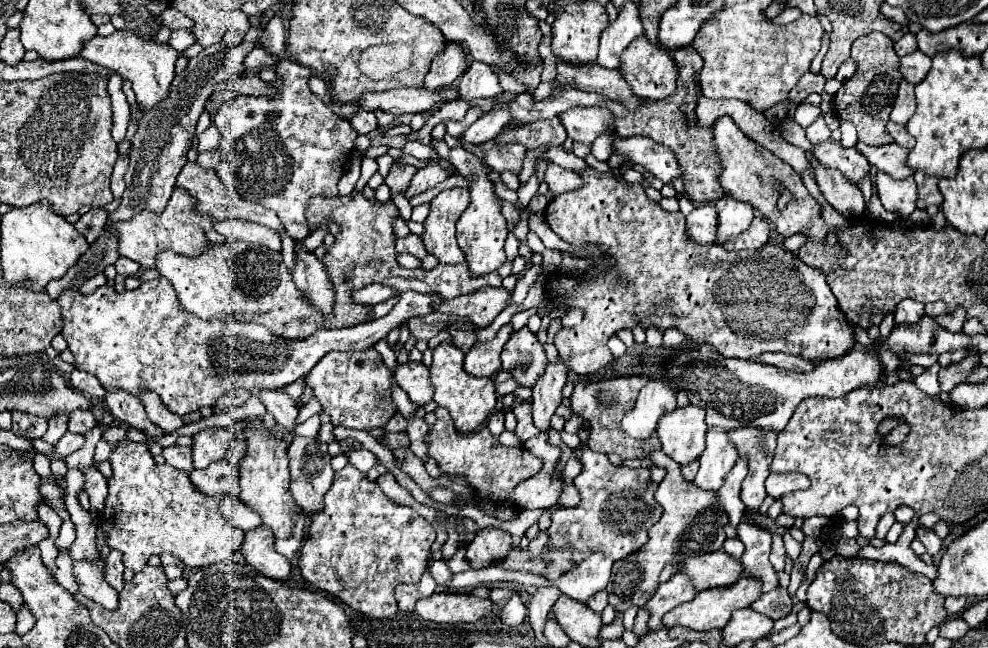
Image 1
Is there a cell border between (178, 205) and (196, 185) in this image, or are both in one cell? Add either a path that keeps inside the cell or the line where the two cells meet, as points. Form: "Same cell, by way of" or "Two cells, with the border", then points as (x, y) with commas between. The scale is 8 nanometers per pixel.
Two cells, with the border (176, 186), (184, 187), (195, 199), (197, 199), (197, 209), (201, 211), (201, 213), (206, 213), (208, 216), (214, 217), (216, 220), (218, 220)

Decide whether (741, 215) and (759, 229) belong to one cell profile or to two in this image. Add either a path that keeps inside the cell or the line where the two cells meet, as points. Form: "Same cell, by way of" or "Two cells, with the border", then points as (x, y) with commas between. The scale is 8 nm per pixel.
Two cells, with the border (723, 246), (726, 242), (740, 237), (741, 233), (747, 231), (754, 216), (757, 215)

